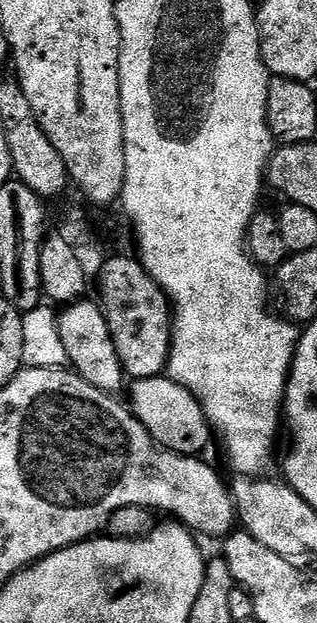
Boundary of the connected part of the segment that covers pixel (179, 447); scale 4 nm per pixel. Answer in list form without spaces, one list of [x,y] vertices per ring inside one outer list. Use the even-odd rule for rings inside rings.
[[[168,376],[139,378],[133,385],[134,391],[131,392],[129,401],[132,403],[134,415],[156,439],[158,445],[174,450],[177,454],[201,455],[204,415],[201,402],[192,396],[192,392],[185,390]]]

